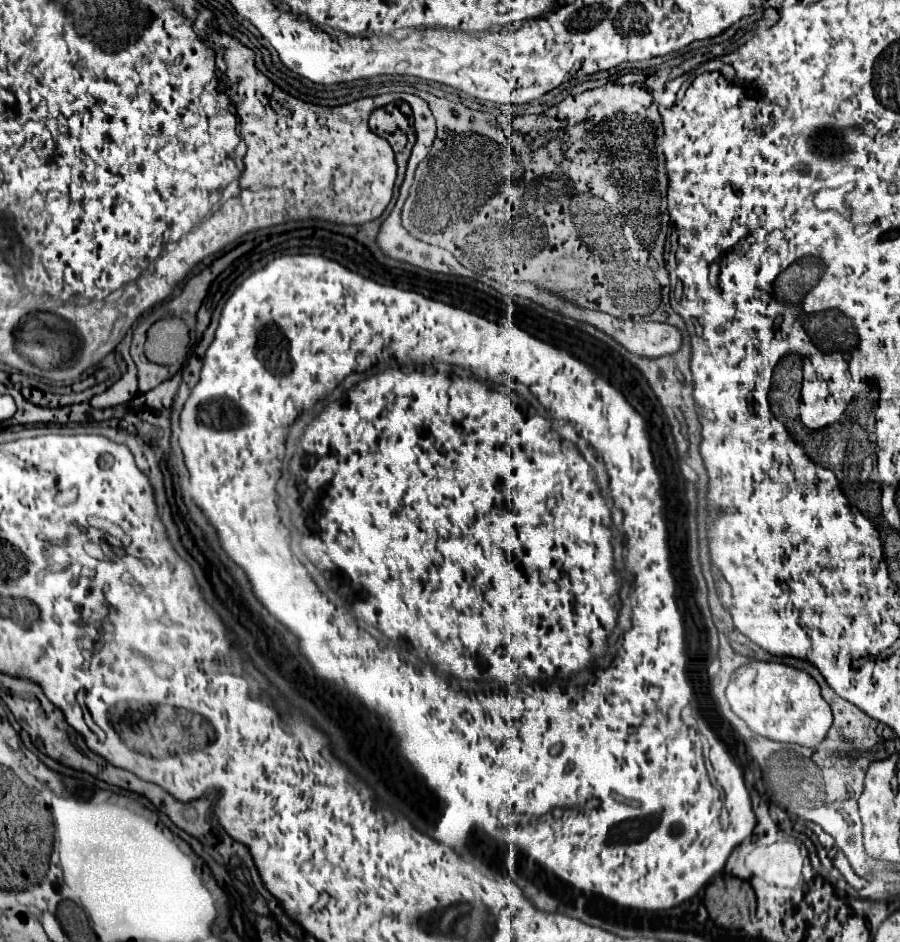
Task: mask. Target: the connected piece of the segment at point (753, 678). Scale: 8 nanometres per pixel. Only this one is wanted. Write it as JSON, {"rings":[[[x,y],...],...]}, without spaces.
{"rings":[[[747,662],[731,678],[727,686],[731,710],[745,724],[765,738],[785,744],[815,746],[827,736],[831,726],[831,708],[821,698],[819,684],[799,668],[781,662]]]}

